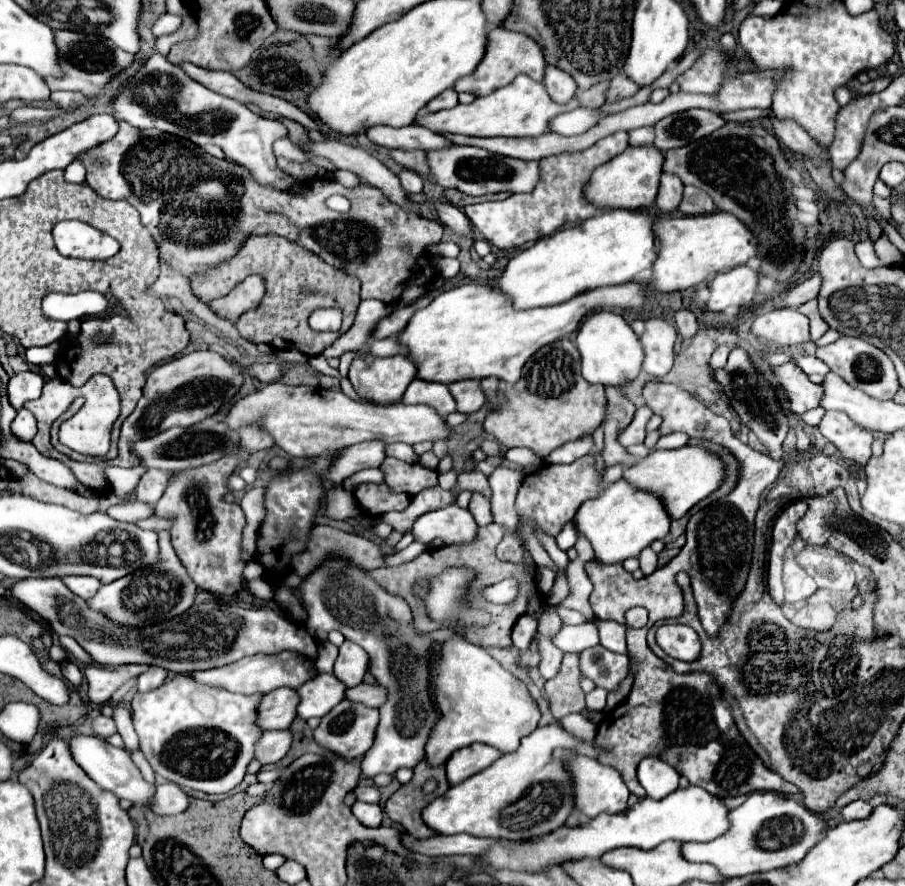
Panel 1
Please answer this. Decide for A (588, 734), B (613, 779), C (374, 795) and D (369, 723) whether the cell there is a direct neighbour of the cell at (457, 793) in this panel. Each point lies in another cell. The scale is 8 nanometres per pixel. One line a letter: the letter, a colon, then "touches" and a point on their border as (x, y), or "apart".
A: touches (573, 734)
B: touches (568, 770)
C: apart
D: apart

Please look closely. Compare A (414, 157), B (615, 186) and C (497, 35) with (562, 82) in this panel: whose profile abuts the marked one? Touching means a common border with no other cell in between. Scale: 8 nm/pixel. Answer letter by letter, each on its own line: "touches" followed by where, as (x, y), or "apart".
A: apart
B: apart
C: touches (544, 72)

